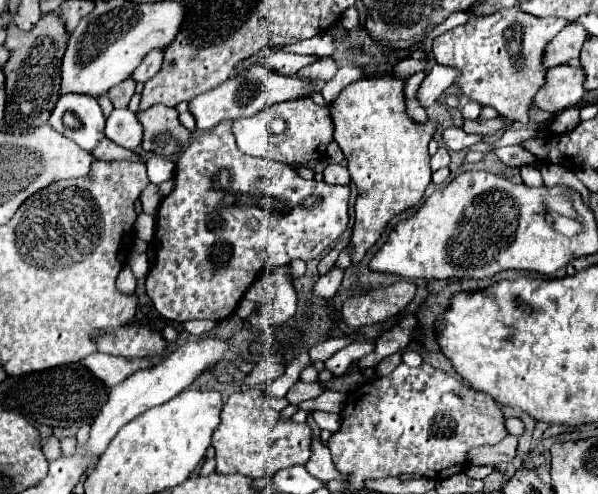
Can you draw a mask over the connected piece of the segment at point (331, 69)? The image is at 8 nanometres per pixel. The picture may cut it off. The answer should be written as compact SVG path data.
M322 58L298 72L300 78L310 78L312 82L328 82L336 74L336 64L332 58Z

